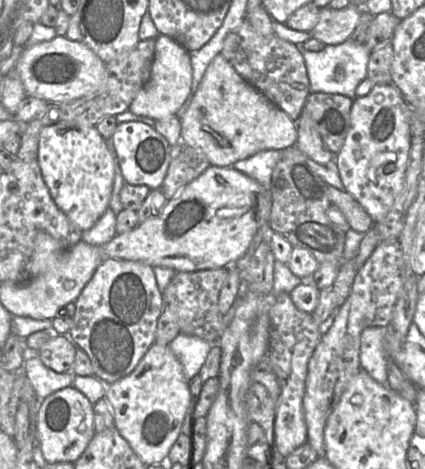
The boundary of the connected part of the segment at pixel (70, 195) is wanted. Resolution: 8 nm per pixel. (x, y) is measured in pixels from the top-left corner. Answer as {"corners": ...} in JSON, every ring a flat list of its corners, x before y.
{"corners":[[58,122,40,131,37,162,57,207,82,231,88,230,109,208,114,165,106,140,95,126]]}

